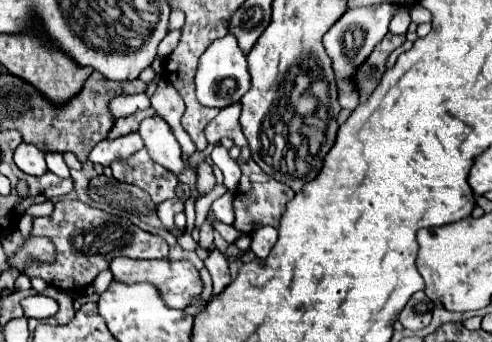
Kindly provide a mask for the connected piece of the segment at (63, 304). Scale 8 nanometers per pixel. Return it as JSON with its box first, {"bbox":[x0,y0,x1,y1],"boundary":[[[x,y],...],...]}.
{"bbox":[44,286,76,324],"boundary":[[[50,286],[50,288],[44,290],[44,294],[50,296],[50,298],[54,298],[58,302],[58,312],[50,320],[52,324],[68,324],[76,316],[76,310],[72,306],[72,300],[64,292],[60,292],[60,290],[56,290],[56,288]]]}

